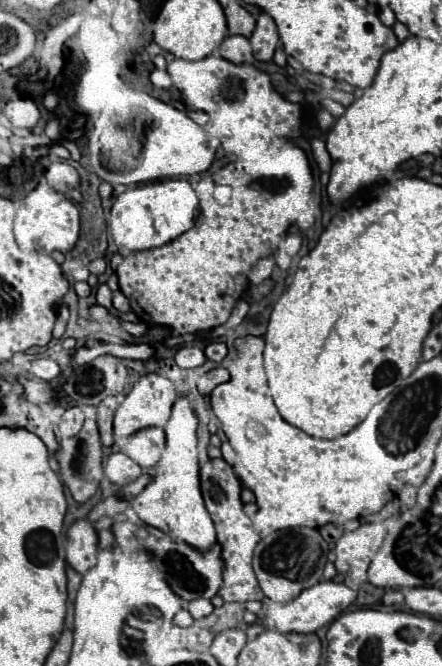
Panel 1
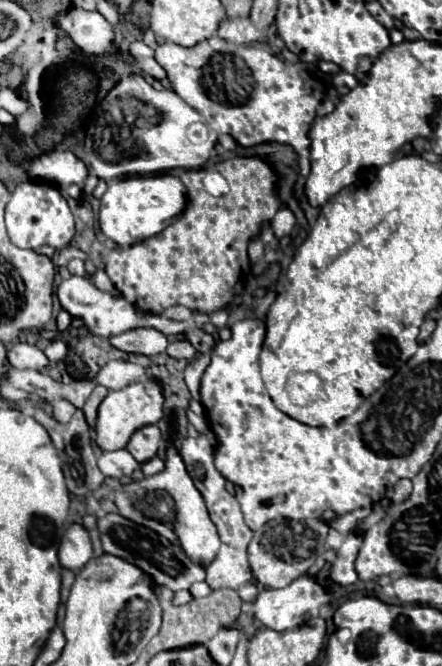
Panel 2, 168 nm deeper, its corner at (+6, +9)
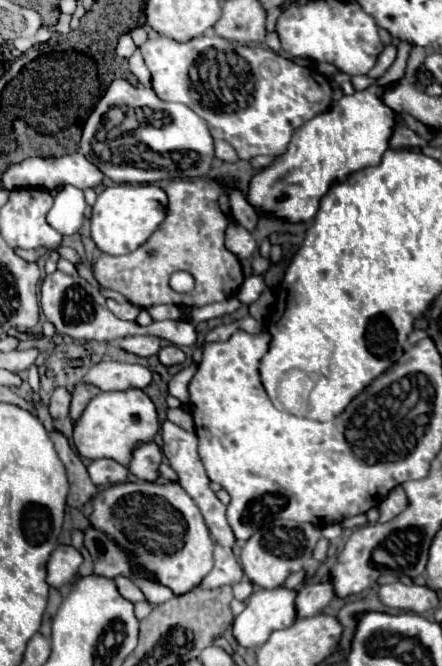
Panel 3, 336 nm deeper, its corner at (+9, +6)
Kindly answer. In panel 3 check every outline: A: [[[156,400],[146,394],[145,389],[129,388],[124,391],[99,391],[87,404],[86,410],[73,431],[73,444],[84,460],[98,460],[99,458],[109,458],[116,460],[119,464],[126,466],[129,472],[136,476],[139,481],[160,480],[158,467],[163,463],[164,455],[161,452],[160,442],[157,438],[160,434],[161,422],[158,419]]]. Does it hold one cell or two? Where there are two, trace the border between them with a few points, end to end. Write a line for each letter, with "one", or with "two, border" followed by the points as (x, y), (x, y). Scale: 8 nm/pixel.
A: two, border (156, 440), (140, 443), (131, 452), (127, 467)

